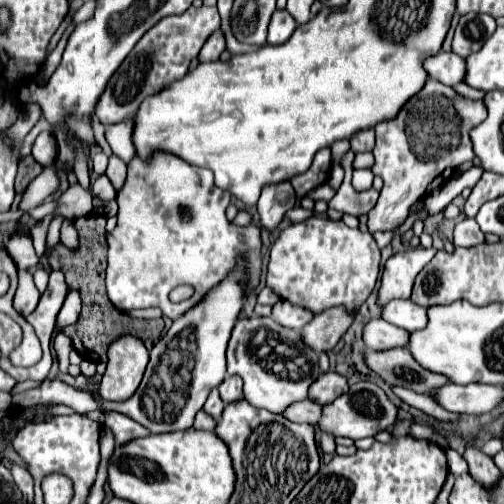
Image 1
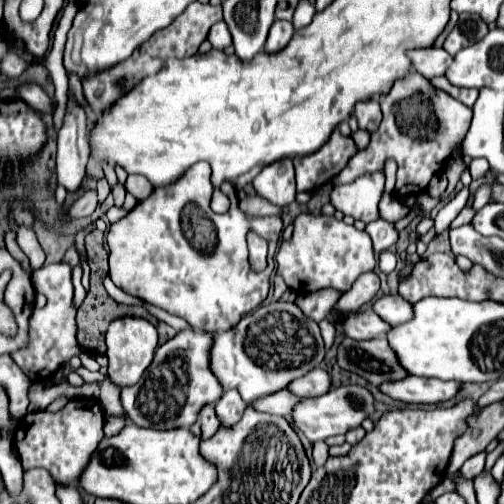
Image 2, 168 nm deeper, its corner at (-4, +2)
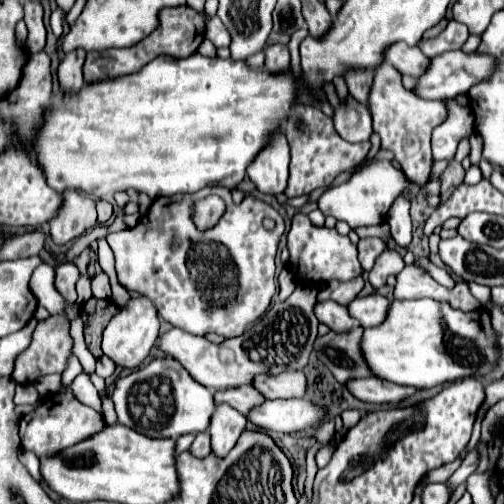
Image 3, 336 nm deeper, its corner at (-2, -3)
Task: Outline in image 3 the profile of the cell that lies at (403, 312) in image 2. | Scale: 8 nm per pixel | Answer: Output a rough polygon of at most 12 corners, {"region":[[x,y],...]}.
{"region":[[380,294],[352,300],[348,310],[364,328],[382,324],[390,300]]}

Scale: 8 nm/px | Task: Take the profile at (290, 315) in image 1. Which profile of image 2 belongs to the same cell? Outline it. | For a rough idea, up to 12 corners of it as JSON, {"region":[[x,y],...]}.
{"region":[[328,289],[298,295],[296,303],[316,323],[326,319],[340,299]]}

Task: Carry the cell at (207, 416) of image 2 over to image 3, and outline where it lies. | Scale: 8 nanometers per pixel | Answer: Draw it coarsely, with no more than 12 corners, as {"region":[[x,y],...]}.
{"region":[[196,434],[190,452],[198,458],[208,456],[210,448],[210,434]]}

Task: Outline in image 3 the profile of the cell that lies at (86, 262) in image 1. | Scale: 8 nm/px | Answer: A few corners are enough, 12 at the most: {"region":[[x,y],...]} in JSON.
{"region":[[90,298],[82,304],[84,338],[100,358],[102,332],[120,312],[114,302]]}

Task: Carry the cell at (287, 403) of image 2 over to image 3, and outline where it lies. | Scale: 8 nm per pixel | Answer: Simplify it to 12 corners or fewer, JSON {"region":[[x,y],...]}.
{"region":[[256,388],[214,392],[244,416],[266,400]]}

